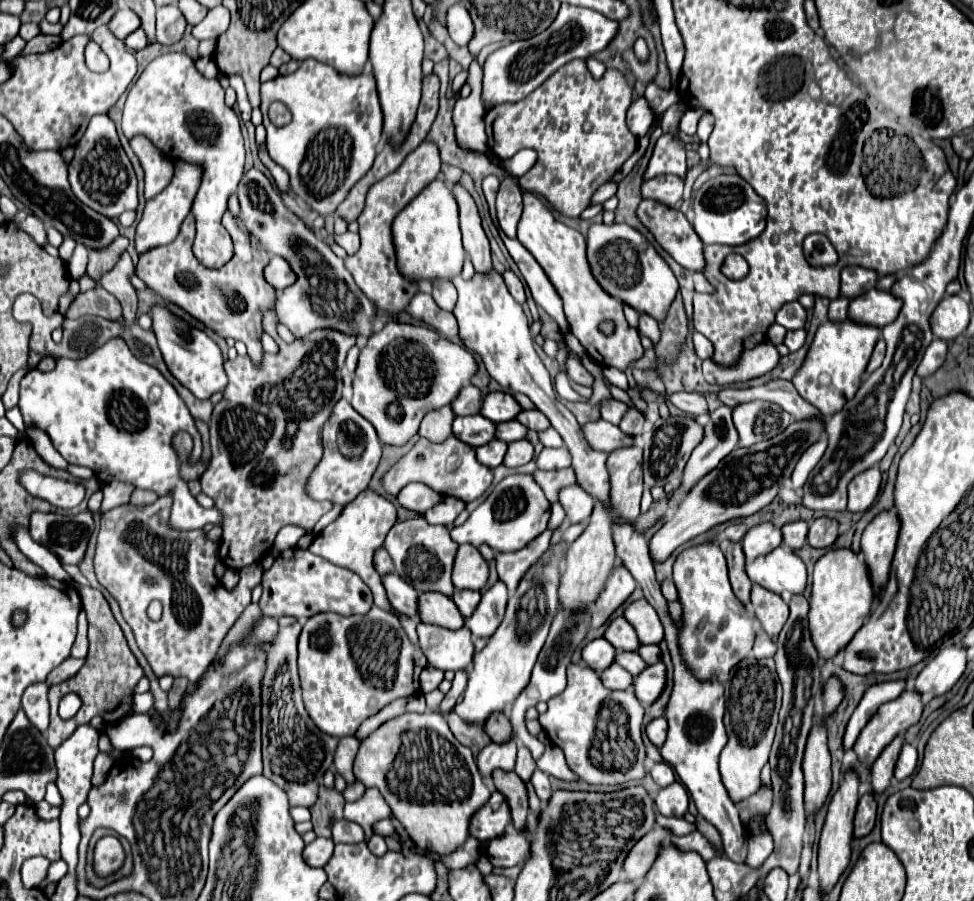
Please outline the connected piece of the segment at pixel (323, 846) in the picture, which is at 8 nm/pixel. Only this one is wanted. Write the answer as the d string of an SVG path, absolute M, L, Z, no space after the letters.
M318 837L310 845L306 845L304 859L312 867L324 867L330 861L332 853L334 853L334 841L332 839L326 839L326 837Z

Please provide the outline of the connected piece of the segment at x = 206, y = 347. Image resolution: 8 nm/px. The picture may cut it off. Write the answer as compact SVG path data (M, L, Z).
M154 307L152 309L152 321L154 321L154 335L158 339L162 357L170 369L170 373L186 387L190 389L198 399L208 399L212 393L222 391L226 385L226 373L224 373L224 359L218 349L218 345L200 329L194 329L186 325L182 319L174 317L166 307Z

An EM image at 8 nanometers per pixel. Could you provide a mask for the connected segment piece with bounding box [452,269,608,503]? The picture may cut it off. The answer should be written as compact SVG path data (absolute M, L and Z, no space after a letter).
M490 269L488 273L476 271L470 279L462 279L460 275L452 277L452 283L458 289L454 315L458 319L460 339L466 345L466 349L482 357L488 373L502 387L512 389L512 393L524 393L532 399L532 403L552 421L552 427L562 435L568 451L572 453L572 467L576 471L578 485L584 487L592 497L602 499L606 503L608 501L608 471L606 471L608 455L588 445L576 417L556 399L550 375L532 347L532 333L528 327L526 315L522 307L508 293L502 275L496 269Z

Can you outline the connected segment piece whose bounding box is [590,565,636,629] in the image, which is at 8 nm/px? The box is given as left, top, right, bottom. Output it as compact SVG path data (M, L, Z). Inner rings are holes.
M618 565L614 573L608 577L604 591L600 593L600 597L592 607L590 627L592 629L602 627L610 619L610 615L632 595L634 587L636 587L636 581L630 575L630 571L624 569L624 565Z

